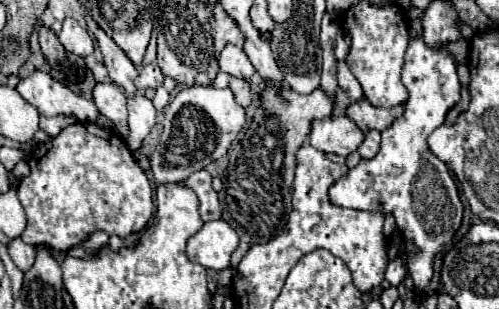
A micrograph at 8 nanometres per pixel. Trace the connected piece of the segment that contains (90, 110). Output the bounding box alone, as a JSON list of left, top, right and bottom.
[17,71,101,123]

